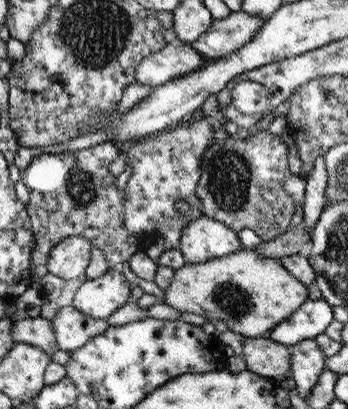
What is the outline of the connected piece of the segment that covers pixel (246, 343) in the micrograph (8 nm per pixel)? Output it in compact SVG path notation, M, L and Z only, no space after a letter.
M243 337L242 355L247 363L247 371L279 382L291 376L291 350L271 338Z

